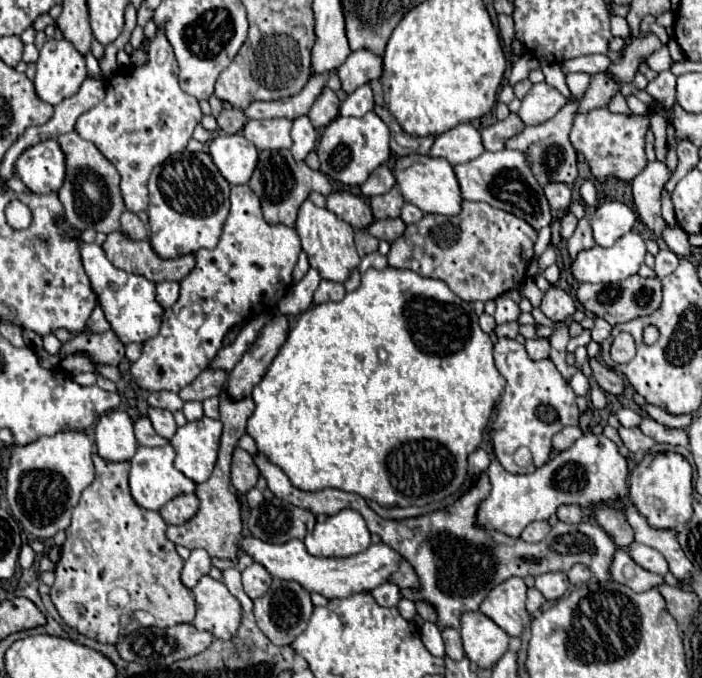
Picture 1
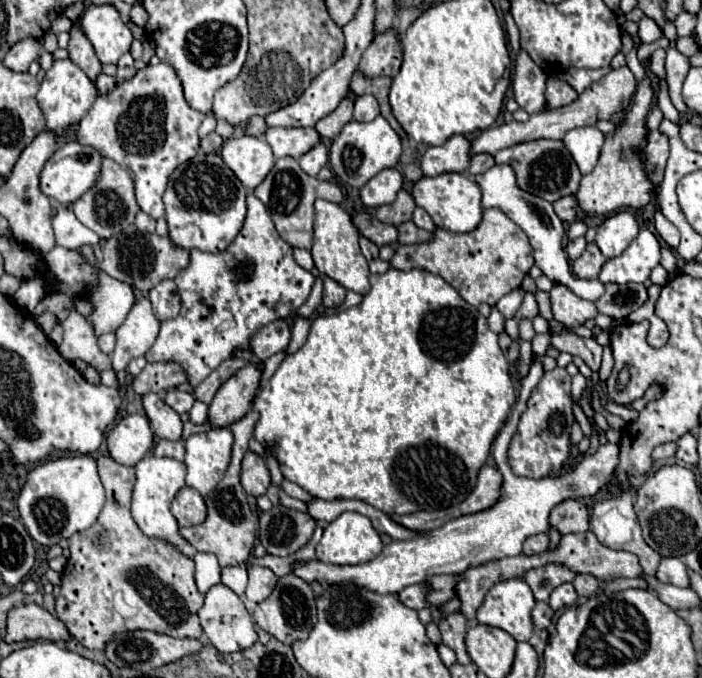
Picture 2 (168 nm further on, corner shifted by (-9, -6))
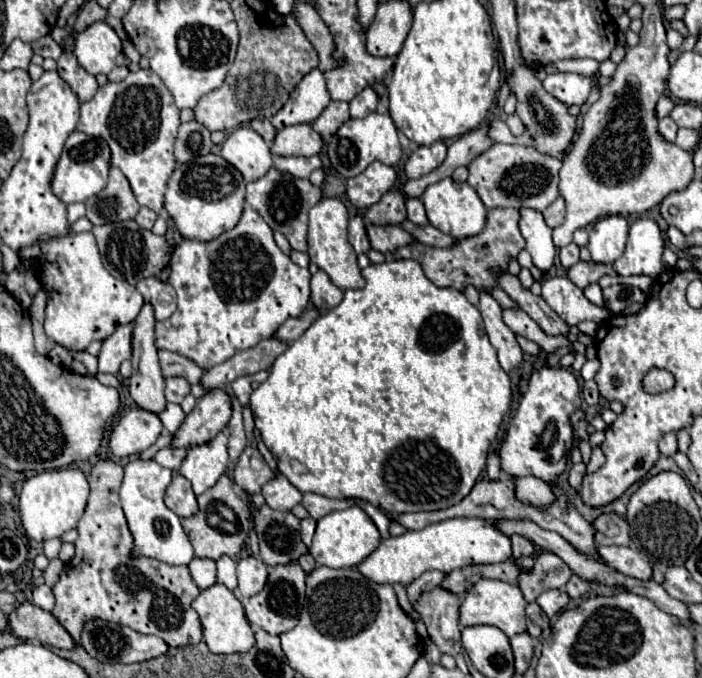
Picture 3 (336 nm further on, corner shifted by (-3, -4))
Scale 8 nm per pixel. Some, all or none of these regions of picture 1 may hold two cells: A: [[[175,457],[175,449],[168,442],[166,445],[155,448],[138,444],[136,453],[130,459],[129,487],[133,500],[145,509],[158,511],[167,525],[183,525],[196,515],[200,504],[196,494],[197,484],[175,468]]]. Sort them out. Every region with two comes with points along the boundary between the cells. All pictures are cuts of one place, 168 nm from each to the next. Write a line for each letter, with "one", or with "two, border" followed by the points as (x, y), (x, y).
A: two, border (195, 494), (177, 494), (159, 511)

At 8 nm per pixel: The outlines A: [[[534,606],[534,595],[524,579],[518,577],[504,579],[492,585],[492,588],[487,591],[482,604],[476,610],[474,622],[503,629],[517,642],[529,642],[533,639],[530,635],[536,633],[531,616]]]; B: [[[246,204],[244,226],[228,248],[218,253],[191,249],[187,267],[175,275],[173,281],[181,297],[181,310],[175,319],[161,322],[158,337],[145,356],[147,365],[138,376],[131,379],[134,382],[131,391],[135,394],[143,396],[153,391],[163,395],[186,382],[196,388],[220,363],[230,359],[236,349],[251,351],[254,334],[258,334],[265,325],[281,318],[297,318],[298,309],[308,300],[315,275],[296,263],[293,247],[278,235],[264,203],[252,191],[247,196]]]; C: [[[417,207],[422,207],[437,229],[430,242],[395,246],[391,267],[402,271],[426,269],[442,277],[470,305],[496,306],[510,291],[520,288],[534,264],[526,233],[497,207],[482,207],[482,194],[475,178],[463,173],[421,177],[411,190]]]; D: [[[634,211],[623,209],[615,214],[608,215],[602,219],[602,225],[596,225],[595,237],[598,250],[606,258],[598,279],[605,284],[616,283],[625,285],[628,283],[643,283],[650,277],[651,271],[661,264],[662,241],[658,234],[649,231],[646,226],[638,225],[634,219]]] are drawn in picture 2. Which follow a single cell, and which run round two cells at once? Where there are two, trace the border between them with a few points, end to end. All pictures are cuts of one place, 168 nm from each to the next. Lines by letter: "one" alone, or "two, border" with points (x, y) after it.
A: one
B: two, border (147, 363), (159, 360), (174, 360), (185, 369), (188, 381)
C: two, border (485, 209), (479, 223), (468, 232), (452, 232), (443, 228), (437, 229)
D: two, border (640, 226), (637, 234), (627, 247), (616, 256), (607, 260)

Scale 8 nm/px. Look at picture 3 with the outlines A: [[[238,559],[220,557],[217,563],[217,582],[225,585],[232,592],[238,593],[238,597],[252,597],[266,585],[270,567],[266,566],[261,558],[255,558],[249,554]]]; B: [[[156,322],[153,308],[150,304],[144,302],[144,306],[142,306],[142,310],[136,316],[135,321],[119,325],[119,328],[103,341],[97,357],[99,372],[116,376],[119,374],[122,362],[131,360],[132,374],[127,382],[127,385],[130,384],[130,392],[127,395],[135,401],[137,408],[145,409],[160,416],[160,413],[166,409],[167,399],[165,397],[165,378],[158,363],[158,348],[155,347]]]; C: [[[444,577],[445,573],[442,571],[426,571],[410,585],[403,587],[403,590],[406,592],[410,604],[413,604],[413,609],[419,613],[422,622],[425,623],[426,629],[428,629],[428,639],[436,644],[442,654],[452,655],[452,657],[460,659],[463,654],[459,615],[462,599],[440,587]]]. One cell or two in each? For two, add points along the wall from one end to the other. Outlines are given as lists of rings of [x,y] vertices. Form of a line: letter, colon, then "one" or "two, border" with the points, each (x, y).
A: two, border (238, 559), (236, 562), (236, 591)
B: two, border (135, 321), (132, 328), (131, 359)
C: two, border (439, 586), (423, 592), (415, 604)

